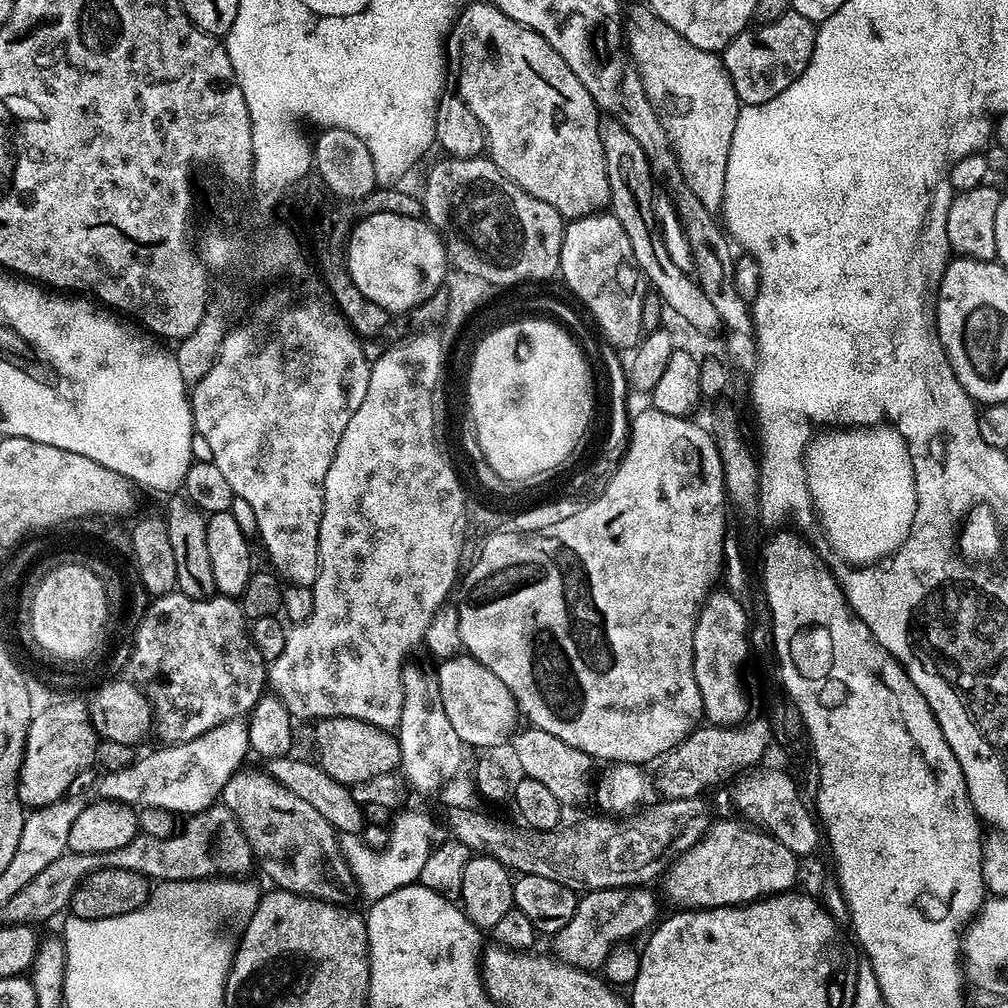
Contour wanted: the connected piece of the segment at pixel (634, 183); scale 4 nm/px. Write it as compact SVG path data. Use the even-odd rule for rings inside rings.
M604 114L600 117L600 137L606 154L606 174L610 178L610 214L618 218L622 230L626 230L626 238L630 238L630 250L634 250L636 265L639 266L643 279L656 287L656 292L668 303L672 312L677 312L690 327L704 336L716 336L722 332L724 323L718 318L718 310L710 298L706 298L706 290L689 273L678 270L666 254L661 233L648 221L648 212L638 197L643 192L653 191L654 181L650 162L646 158L646 150L638 146L638 141L630 135L630 130L622 126L622 122L613 120Z

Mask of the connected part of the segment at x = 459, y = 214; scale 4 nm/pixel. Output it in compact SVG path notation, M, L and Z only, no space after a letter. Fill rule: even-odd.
M444 158L441 161L441 164L436 164L429 170L428 181L424 184L424 194L422 193L423 215L426 217L428 223L443 236L444 248L448 251L448 259L451 267L456 272L487 276L489 280L525 280L526 282L529 276L547 276L553 269L560 271L560 255L562 254L566 221L564 217L558 214L558 210L554 210L554 206L550 206L547 202L541 202L540 199L534 198L534 194L526 194L526 190L522 190L522 186L510 182L510 178L506 178L505 174L498 170L498 166L491 158L477 158L474 160ZM472 244L480 244L480 248L478 248L480 252L472 252L472 250L476 250L476 248L472 248Z

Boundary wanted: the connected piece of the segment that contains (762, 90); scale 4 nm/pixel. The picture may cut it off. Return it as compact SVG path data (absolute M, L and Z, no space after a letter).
M790 10L774 22L738 33L724 49L722 59L741 105L770 102L798 79L812 57L816 30L817 25Z

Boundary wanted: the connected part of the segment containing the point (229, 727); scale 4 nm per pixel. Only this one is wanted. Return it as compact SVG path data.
M243 719L227 720L198 738L169 744L172 744L169 748L141 755L128 768L105 771L98 780L99 795L140 808L160 807L188 818L215 805L223 797L226 782L241 771L243 764L240 763L250 756L248 730Z

